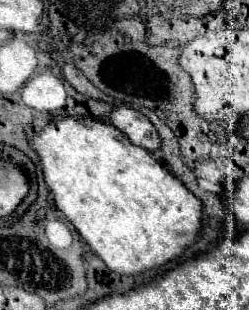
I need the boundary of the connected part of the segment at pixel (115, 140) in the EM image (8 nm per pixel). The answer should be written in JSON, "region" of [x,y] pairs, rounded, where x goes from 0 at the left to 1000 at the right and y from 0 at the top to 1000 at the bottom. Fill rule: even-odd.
{"region":[[[257,374],[217,381],[161,419],[112,426],[120,471],[161,510],[177,587],[209,619],[217,665],[313,742],[329,774],[386,813],[418,852],[474,884],[554,884],[683,845],[763,794],[803,735],[803,652],[763,626],[707,568],[675,555],[602,490],[538,471],[450,400],[361,381]]]}

